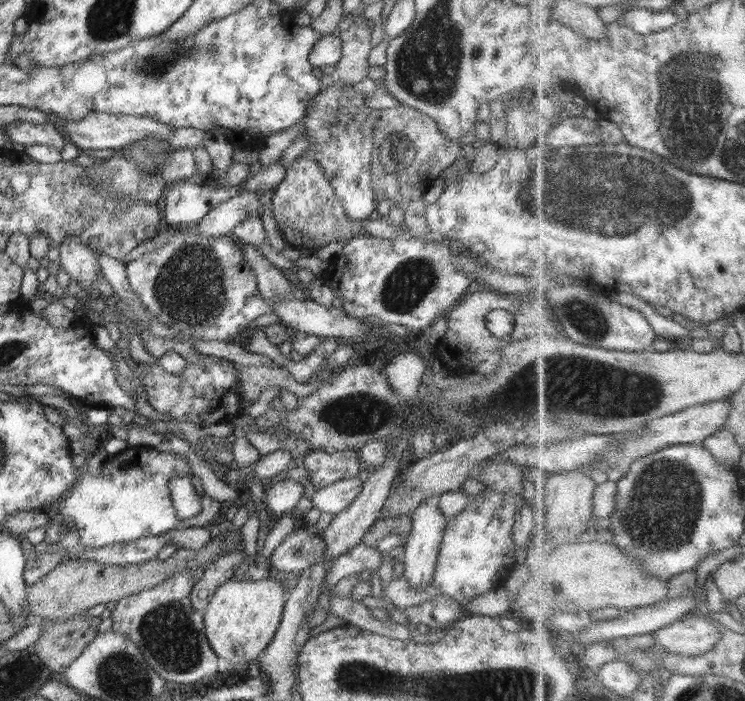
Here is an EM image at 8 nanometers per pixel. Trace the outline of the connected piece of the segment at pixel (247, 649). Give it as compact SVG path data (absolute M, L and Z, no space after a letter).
M275 575L255 581L228 579L211 596L204 610L203 624L208 644L220 658L230 660L238 668L253 663L274 637L280 625L287 590Z

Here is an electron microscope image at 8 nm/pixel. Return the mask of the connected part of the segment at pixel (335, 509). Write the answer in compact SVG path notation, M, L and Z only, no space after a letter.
M358 477L346 478L317 488L312 494L313 508L332 515L339 514L357 500L362 488L363 482Z

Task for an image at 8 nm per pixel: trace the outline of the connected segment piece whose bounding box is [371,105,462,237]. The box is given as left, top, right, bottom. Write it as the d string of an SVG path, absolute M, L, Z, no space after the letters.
M398 105L389 109L380 110L374 126L373 150L371 155L371 173L373 189L379 194L378 199L388 199L392 204L402 203L404 209L404 224L415 237L426 236L429 231L425 216L426 204L424 193L428 190L432 178L441 176L444 169L448 169L462 155L462 146L457 142L451 142L438 128L438 123L430 116L406 105Z

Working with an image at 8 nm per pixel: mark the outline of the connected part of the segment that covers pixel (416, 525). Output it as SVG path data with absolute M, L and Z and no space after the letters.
M426 502L421 505L412 514L412 531L408 536L404 548L404 572L403 576L410 581L410 585L424 589L428 583L433 582L433 574L439 556L439 549L442 545L444 530L447 526L447 519L444 517L439 506L428 506Z

